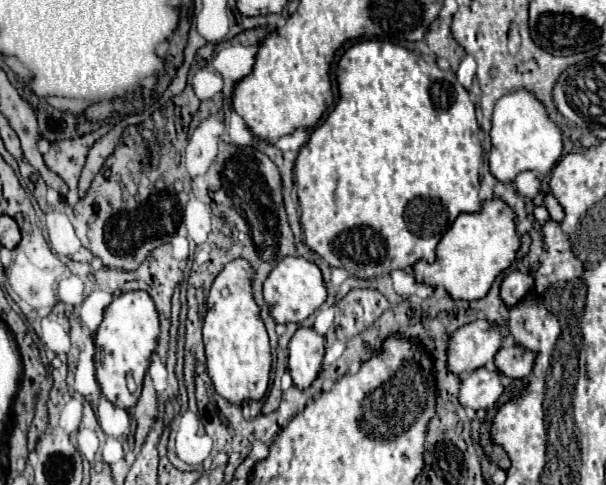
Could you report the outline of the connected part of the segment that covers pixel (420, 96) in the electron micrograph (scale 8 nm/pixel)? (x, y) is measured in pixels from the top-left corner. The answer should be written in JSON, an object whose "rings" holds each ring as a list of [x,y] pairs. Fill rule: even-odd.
{"rings":[[[362,40],[352,44],[336,64],[338,80],[338,104],[328,114],[328,118],[314,128],[310,140],[300,148],[296,156],[296,184],[298,184],[298,202],[300,202],[300,224],[304,228],[306,244],[312,252],[318,252],[330,266],[344,268],[358,278],[372,278],[378,274],[388,274],[392,270],[404,270],[414,266],[418,260],[432,262],[436,258],[436,244],[448,232],[452,222],[462,212],[480,212],[480,164],[482,164],[482,144],[480,144],[480,126],[474,114],[474,102],[464,86],[456,80],[452,70],[440,70],[436,64],[428,64],[422,58],[414,56],[406,48],[400,48],[390,42],[380,40]]]}

